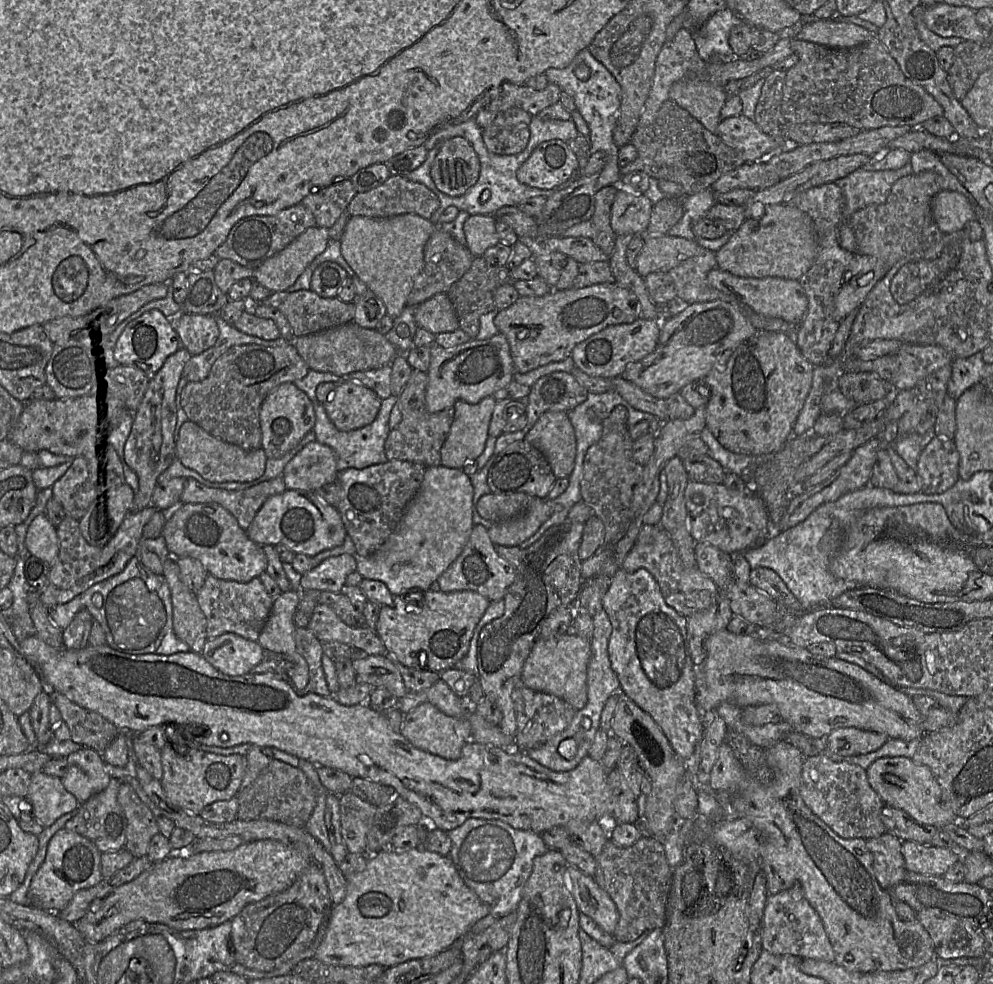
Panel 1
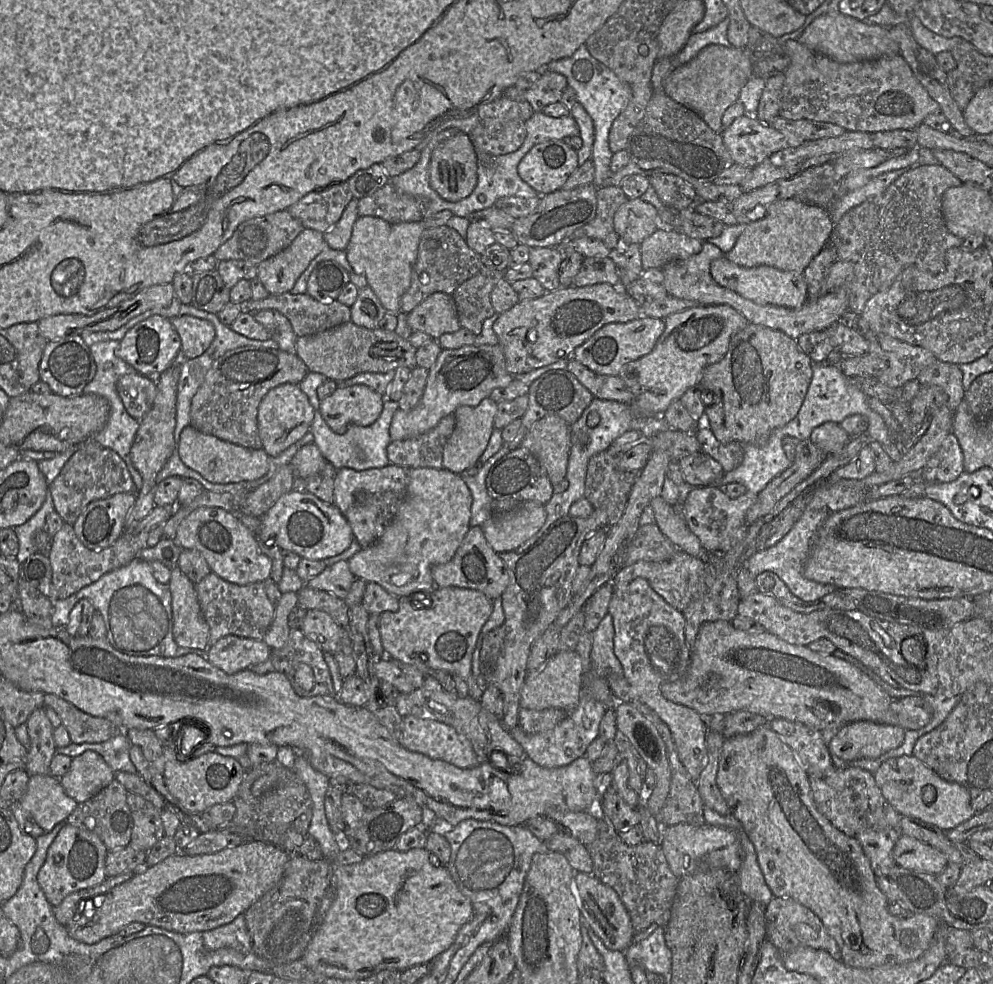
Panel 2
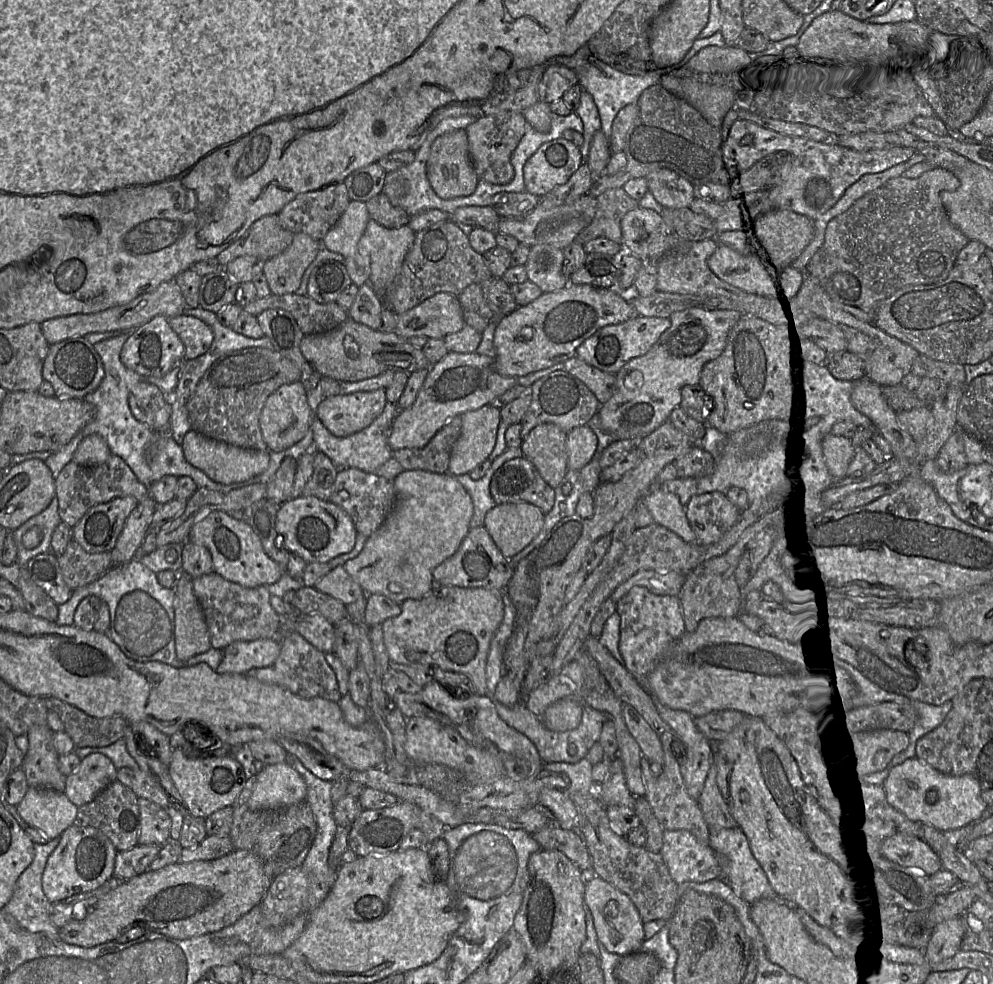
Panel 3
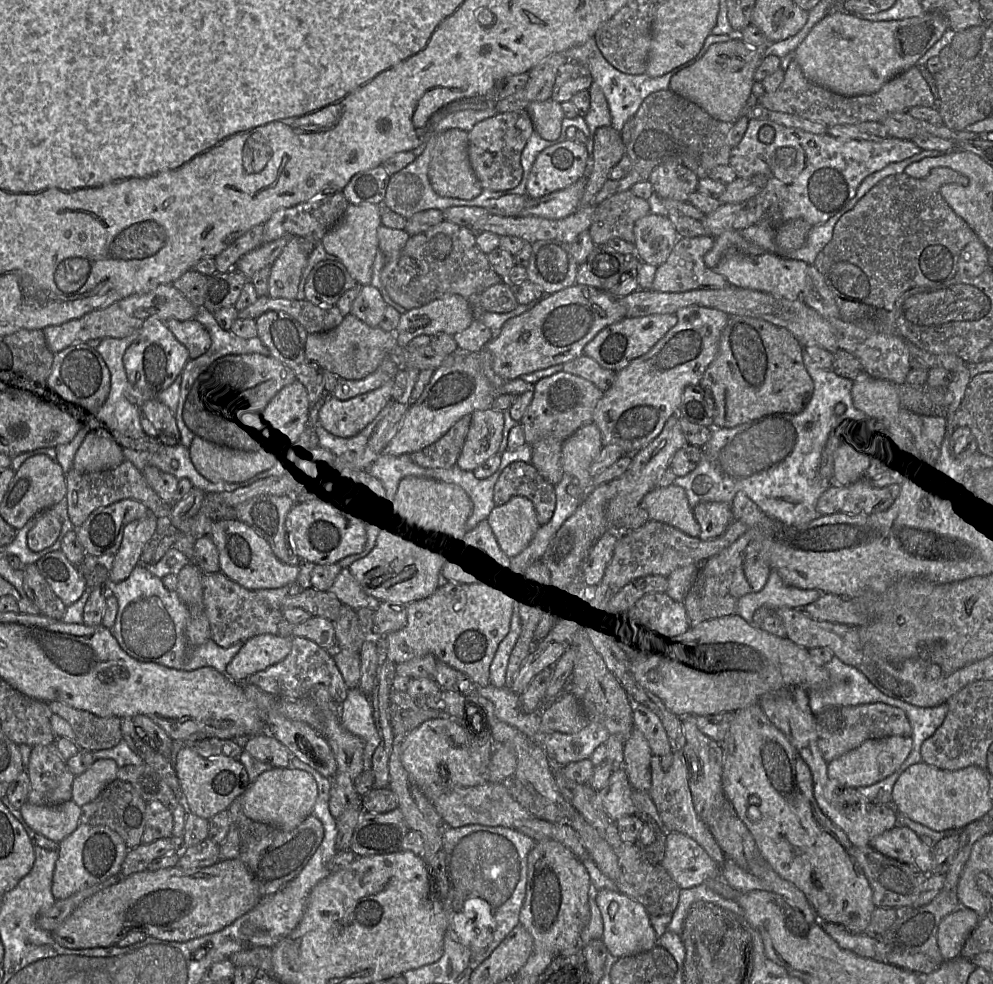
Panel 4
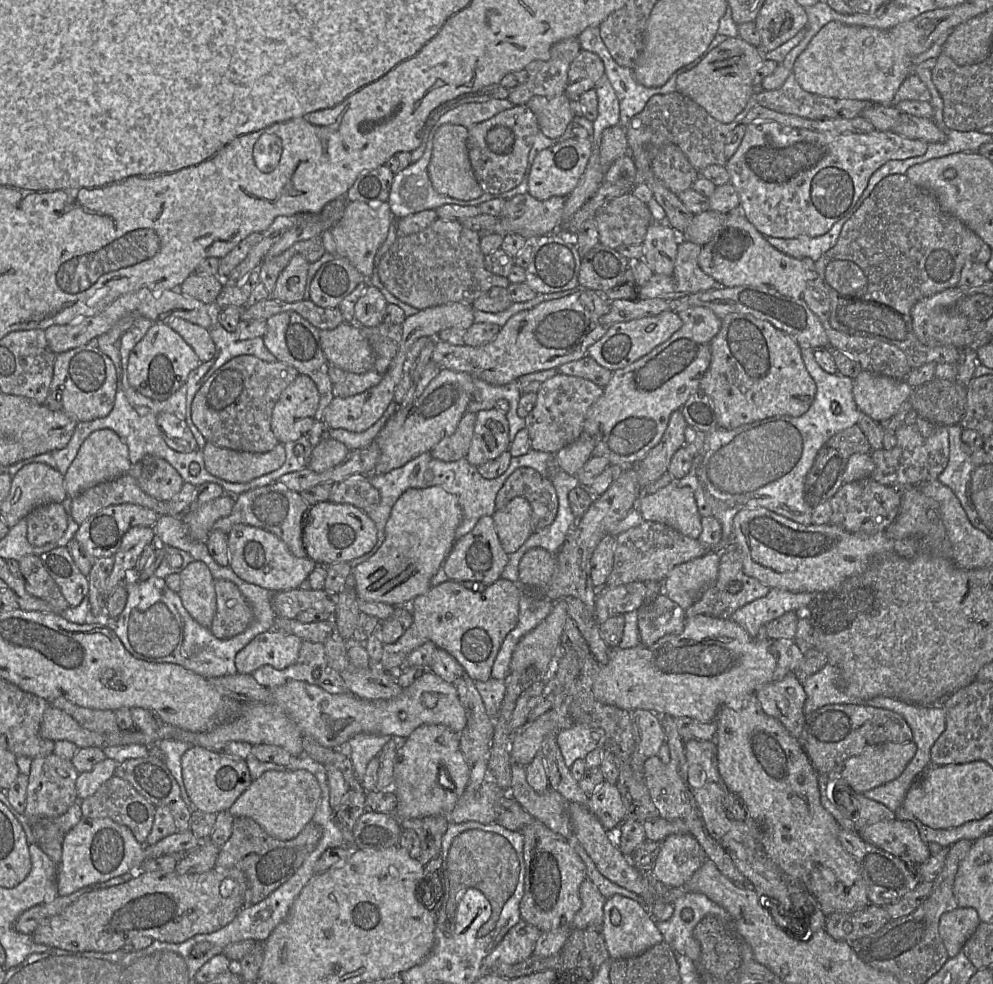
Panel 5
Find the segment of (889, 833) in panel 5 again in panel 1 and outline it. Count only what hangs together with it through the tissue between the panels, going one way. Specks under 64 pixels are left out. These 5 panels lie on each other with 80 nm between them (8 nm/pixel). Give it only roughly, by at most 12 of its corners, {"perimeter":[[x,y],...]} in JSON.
{"perimeter":[[902,842],[907,871],[943,876],[959,852]]}

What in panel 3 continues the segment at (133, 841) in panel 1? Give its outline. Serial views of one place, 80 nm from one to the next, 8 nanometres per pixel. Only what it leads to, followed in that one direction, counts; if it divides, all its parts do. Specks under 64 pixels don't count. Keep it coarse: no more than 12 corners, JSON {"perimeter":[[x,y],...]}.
{"perimeter":[[138,798],[138,844],[163,845],[171,818],[158,804]]}

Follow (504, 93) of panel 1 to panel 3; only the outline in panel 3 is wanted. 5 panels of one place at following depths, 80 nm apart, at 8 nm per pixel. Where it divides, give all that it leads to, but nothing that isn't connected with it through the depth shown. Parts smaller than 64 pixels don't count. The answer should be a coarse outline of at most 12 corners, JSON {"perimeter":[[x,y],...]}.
{"perimeter":[[549,63],[540,81],[539,102],[561,100],[578,85],[573,70]]}

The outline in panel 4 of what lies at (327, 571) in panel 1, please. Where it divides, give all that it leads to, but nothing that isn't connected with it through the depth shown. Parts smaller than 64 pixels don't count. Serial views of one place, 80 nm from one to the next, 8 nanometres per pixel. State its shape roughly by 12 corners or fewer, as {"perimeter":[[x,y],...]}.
{"perimeter":[[348,568],[328,592],[354,610],[375,611],[380,600],[367,595]]}

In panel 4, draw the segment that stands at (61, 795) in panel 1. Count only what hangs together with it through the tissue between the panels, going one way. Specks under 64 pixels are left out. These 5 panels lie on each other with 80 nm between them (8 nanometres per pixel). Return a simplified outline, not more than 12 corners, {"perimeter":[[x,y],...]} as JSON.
{"perimeter":[[72,800],[54,806],[25,802],[33,832],[60,843],[80,824]]}

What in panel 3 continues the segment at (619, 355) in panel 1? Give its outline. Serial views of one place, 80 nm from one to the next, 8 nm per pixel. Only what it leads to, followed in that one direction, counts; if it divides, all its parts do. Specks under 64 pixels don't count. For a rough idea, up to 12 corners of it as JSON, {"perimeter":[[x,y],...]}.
{"perimeter":[[643,316],[607,325],[575,356],[616,374],[670,325]]}

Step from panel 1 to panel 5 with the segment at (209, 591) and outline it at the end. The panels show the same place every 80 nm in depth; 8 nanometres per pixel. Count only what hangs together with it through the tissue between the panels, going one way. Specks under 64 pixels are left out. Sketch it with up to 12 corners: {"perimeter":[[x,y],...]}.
{"perimeter":[[217,579],[208,629],[218,639],[246,630],[253,612],[234,583]]}

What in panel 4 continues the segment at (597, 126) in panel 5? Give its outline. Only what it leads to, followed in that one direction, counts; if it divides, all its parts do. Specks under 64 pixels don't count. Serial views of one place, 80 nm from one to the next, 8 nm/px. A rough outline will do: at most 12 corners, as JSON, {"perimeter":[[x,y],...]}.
{"perimeter":[[592,83],[590,108],[584,116],[589,128],[586,174],[592,168],[597,129],[611,126],[610,111],[602,90]]}

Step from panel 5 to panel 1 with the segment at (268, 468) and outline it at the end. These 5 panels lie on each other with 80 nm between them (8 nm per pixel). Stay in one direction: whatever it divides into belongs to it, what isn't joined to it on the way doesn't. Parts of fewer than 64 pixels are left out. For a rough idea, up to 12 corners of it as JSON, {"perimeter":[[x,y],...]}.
{"perimeter":[[181,426],[176,457],[204,479],[255,481],[268,459]]}

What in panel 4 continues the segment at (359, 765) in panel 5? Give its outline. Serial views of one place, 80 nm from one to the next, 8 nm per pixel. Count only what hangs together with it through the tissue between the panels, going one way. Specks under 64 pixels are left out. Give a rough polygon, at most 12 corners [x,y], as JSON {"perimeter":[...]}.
{"perimeter":[[348,689],[338,717],[364,741],[364,770],[369,769],[380,737],[368,697]]}

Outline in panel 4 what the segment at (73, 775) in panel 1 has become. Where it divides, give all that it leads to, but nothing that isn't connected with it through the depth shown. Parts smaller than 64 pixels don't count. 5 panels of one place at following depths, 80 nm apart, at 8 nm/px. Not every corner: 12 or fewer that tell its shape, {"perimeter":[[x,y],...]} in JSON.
{"perimeter":[[96,759],[75,776],[71,800],[80,807],[117,779],[113,759]]}

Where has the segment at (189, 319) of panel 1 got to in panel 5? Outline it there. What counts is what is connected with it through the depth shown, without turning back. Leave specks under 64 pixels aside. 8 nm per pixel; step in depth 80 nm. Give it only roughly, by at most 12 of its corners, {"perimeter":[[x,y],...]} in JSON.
{"perimeter":[[180,317],[166,323],[192,347],[201,362],[213,358],[209,329]]}

